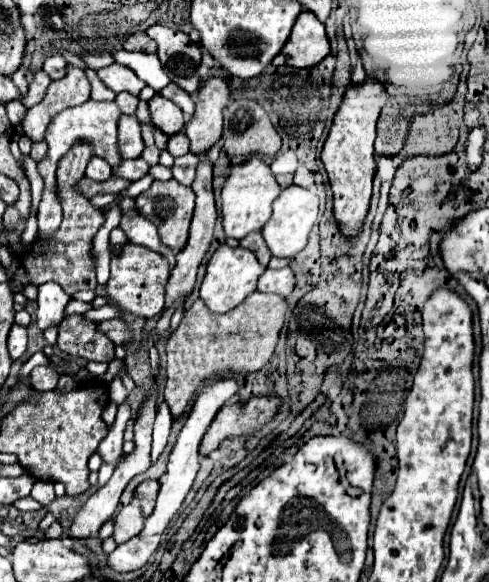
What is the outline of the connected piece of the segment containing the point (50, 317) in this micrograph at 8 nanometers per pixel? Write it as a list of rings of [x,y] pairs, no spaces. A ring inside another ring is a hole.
[[[46,282],[38,288],[38,328],[44,332],[50,326],[58,326],[64,320],[64,308],[72,298],[64,294],[56,282]]]

